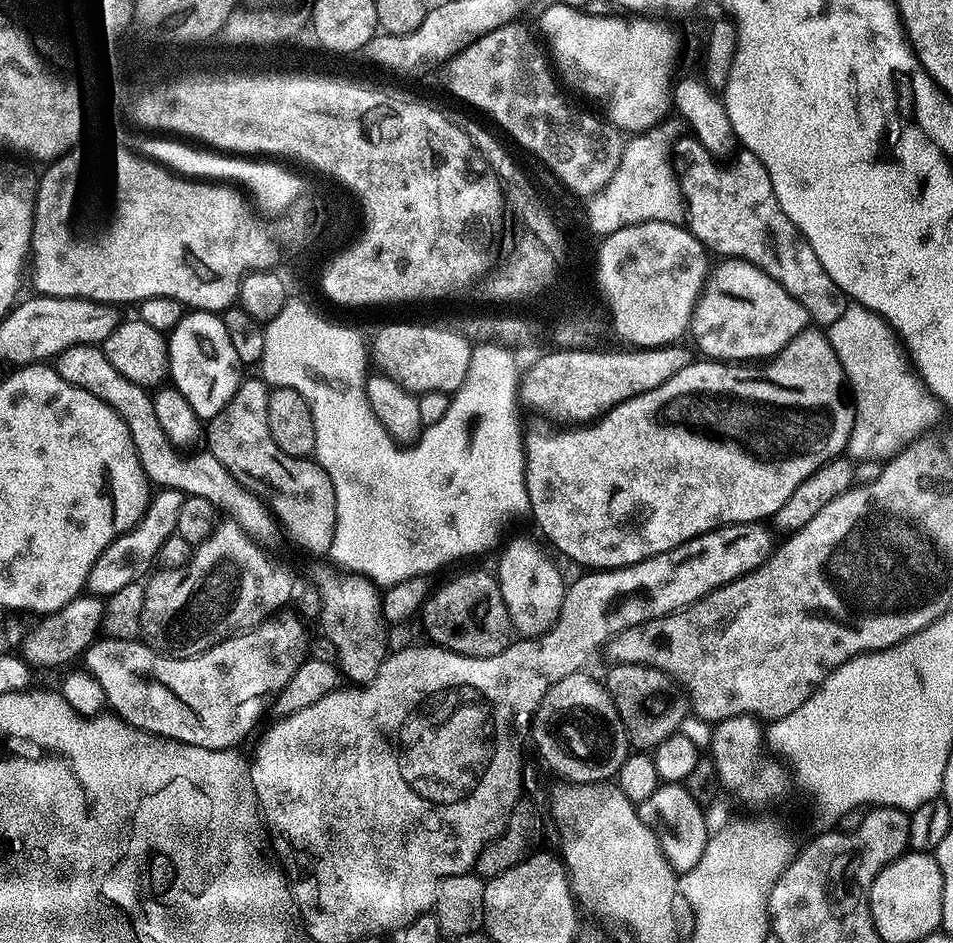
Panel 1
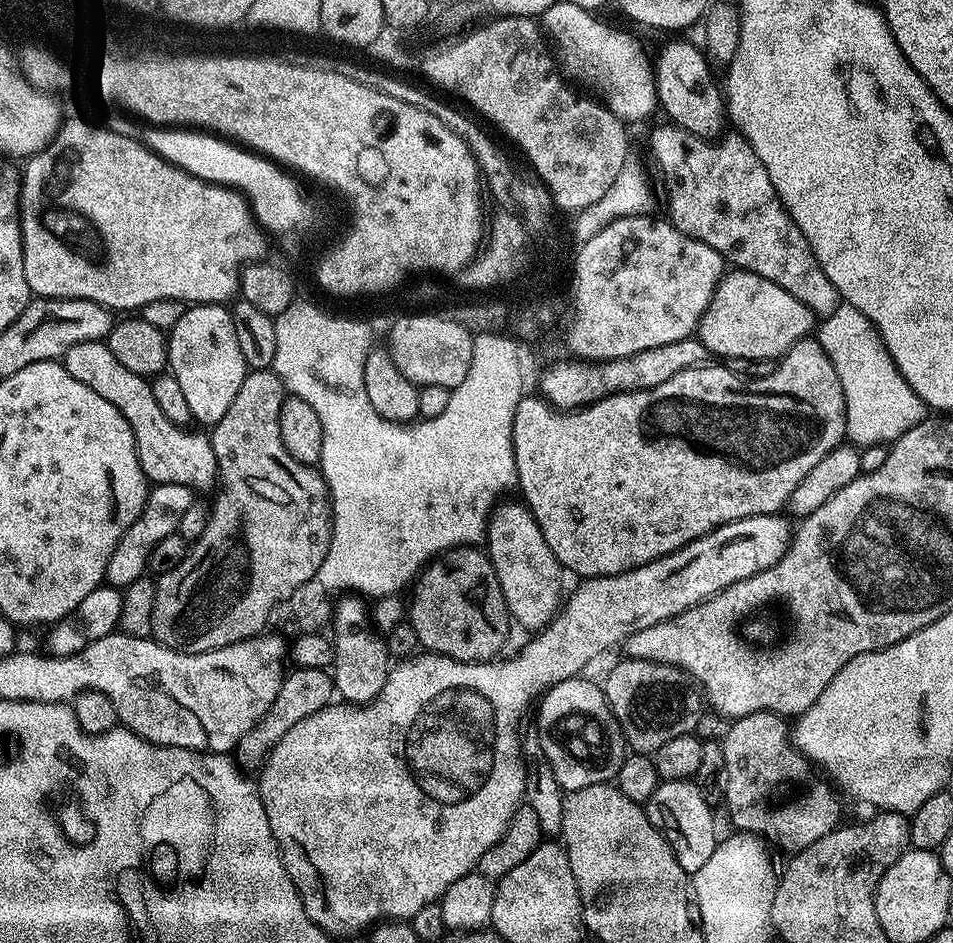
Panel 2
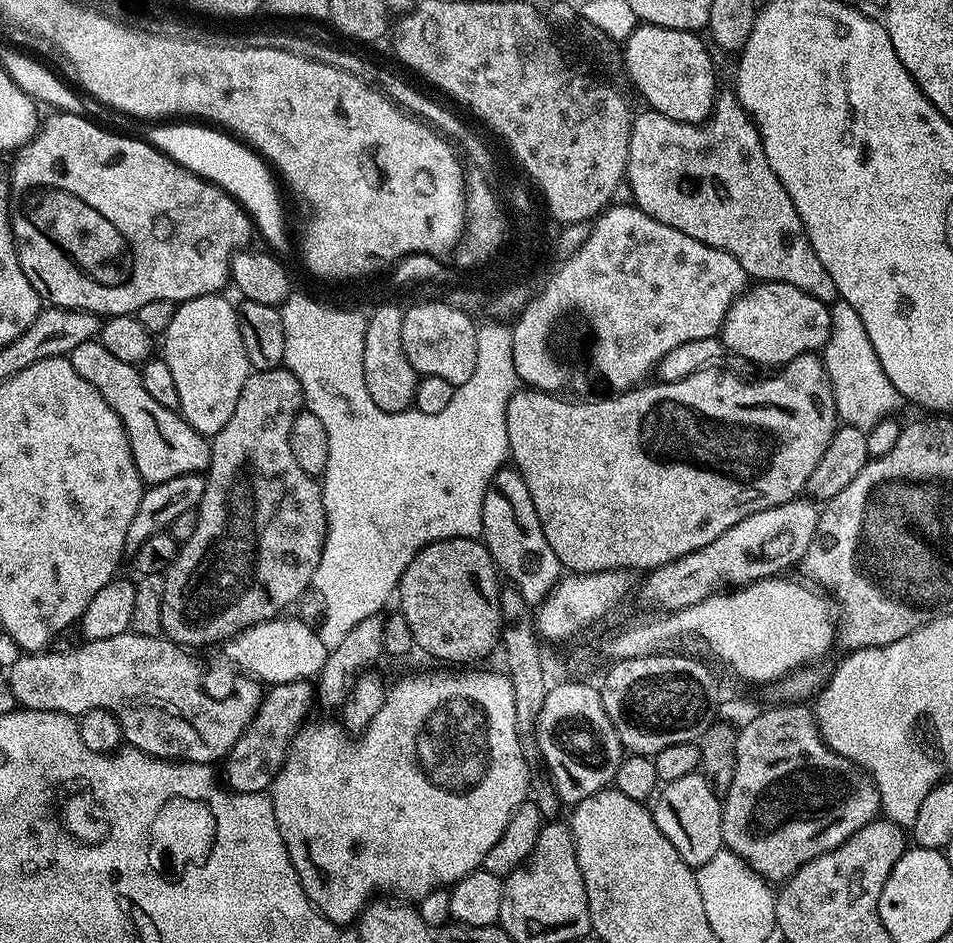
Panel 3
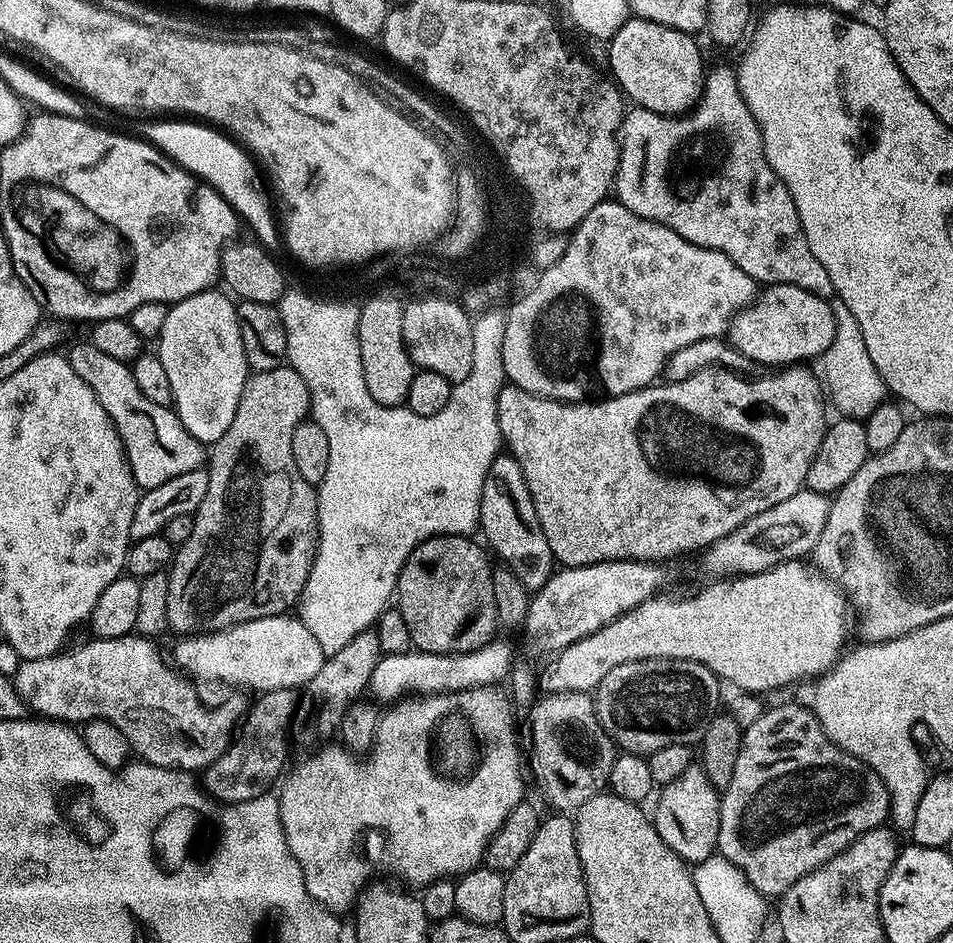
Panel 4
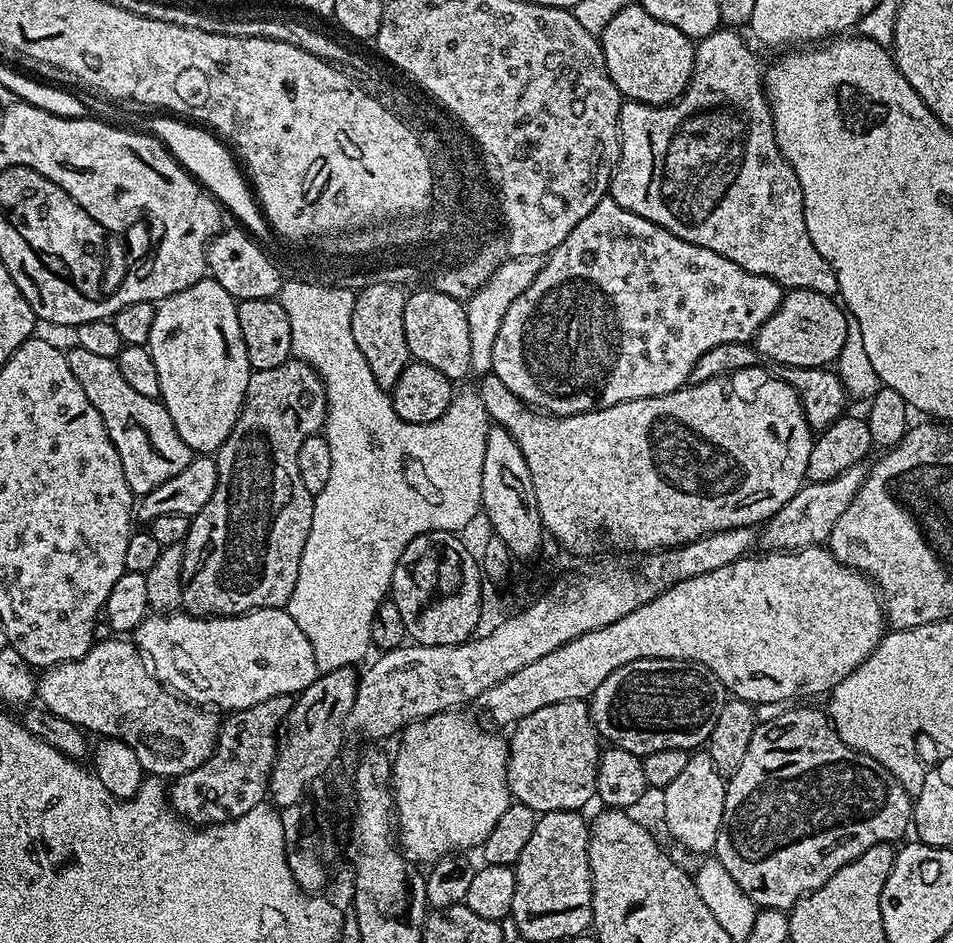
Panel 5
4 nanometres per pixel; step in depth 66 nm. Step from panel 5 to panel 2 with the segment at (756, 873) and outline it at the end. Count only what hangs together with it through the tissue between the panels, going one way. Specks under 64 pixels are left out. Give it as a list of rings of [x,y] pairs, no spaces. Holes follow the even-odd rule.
[[[755,712],[737,716],[729,724],[732,725],[722,739],[722,772],[725,777],[728,775],[724,796],[728,799],[728,816],[736,827],[733,829],[768,838],[795,854],[841,827],[840,800],[831,794],[831,786],[824,784],[820,793],[807,793],[813,765],[790,737],[790,724],[785,717]],[[796,794],[800,798],[795,798]]]

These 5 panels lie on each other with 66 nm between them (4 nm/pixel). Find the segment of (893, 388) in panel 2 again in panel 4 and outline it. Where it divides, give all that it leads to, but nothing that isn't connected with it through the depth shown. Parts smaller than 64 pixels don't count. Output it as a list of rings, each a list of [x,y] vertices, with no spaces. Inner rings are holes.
[[[839,302],[832,304],[832,313],[836,319],[836,329],[834,342],[830,342],[822,357],[822,384],[831,407],[833,404],[841,417],[865,418],[885,401],[884,379],[878,374],[874,362],[870,362],[870,354],[866,350],[866,342],[862,342],[862,330],[858,330],[858,322],[854,322],[854,314],[850,314],[850,310]]]

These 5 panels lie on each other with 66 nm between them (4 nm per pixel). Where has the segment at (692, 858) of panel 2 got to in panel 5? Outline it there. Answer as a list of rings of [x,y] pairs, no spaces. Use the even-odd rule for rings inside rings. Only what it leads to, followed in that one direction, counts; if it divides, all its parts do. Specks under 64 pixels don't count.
[[[696,750],[689,755],[686,767],[662,790],[664,796],[664,824],[668,832],[684,848],[692,852],[711,853],[716,846],[718,830],[724,824],[726,802],[725,777],[716,769],[707,751]]]

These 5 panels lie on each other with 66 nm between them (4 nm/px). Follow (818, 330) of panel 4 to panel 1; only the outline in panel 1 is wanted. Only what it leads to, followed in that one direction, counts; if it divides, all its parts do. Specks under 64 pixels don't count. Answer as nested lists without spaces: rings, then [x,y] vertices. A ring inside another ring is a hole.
[[[724,258],[719,263],[707,273],[706,283],[690,309],[688,332],[701,357],[760,362],[781,352],[803,328],[809,327],[808,311],[790,298],[770,274],[745,260]]]

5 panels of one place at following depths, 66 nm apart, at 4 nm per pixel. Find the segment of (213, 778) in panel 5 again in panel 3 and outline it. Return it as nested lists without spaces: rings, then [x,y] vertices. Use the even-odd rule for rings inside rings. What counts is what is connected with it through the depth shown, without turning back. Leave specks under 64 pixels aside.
[[[311,679],[274,684],[263,693],[254,718],[246,730],[242,730],[238,742],[234,742],[222,764],[222,780],[231,791],[267,793],[271,789],[284,759],[288,757],[293,736],[309,719],[307,716],[312,708],[312,700],[314,704],[314,684]]]

